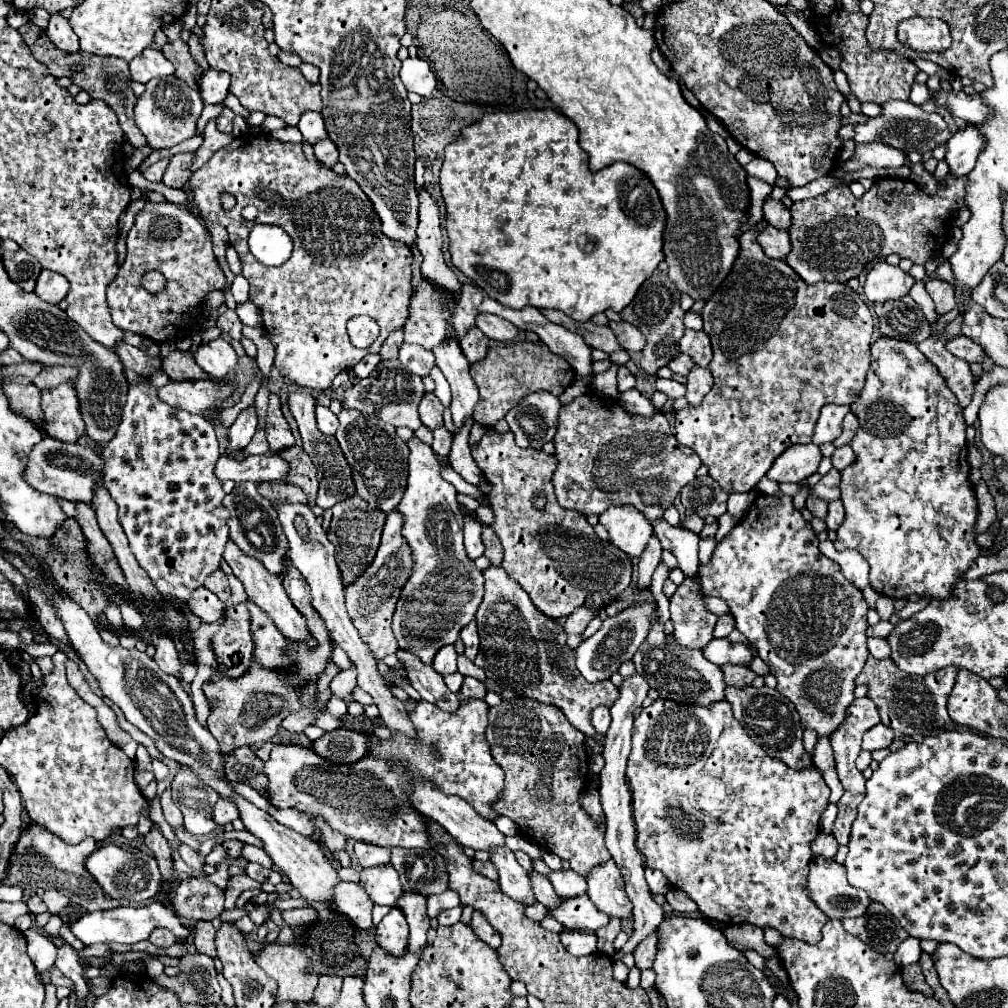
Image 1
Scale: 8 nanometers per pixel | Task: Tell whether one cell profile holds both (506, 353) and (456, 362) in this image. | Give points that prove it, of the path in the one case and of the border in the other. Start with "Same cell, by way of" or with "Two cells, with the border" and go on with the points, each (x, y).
Two cells, with the border (471, 364), (469, 368), (470, 375), (478, 386), (479, 391), (478, 403), (474, 407), (472, 416)

